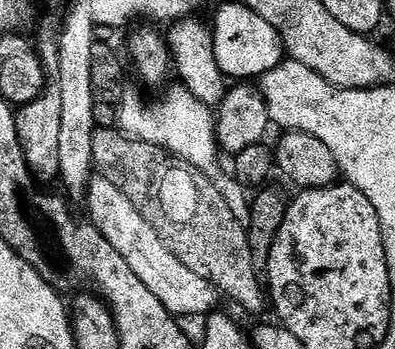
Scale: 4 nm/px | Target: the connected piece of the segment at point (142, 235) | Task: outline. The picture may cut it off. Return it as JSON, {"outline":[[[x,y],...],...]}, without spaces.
{"outline":[[[101,174],[93,177],[86,188],[84,206],[90,215],[89,223],[92,227],[101,236],[108,238],[108,242],[112,242],[120,258],[128,262],[132,274],[136,274],[136,278],[140,278],[140,282],[144,282],[144,286],[148,286],[148,290],[152,290],[152,294],[156,294],[156,298],[164,302],[166,309],[175,318],[202,315],[205,317],[215,311],[214,303],[220,300],[217,288],[199,275],[192,274],[188,267],[182,265],[180,260],[172,255],[171,251],[160,242],[156,230],[152,230],[152,226],[144,222],[140,210],[136,210],[136,206],[132,206],[127,196],[121,190],[116,190],[116,186],[108,182],[108,178],[104,178]]]}

